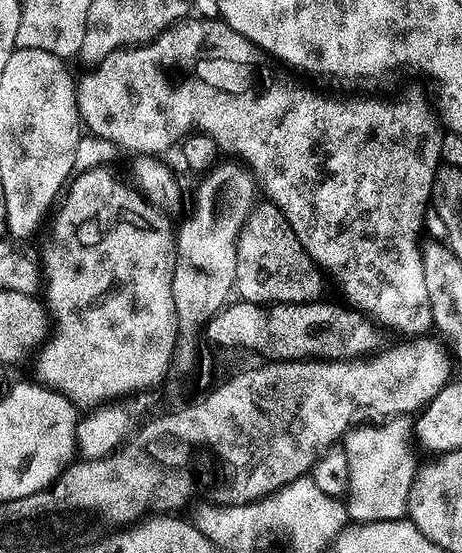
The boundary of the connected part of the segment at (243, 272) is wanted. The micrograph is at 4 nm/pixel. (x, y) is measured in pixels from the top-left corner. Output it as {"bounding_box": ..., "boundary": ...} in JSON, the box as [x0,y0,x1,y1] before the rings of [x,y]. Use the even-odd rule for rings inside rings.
{"bounding_box":[235,201,326,303],"boundary":[[[261,201],[245,218],[237,238],[235,291],[246,303],[316,303],[325,291],[326,276],[299,245],[295,229],[274,203]]]}

